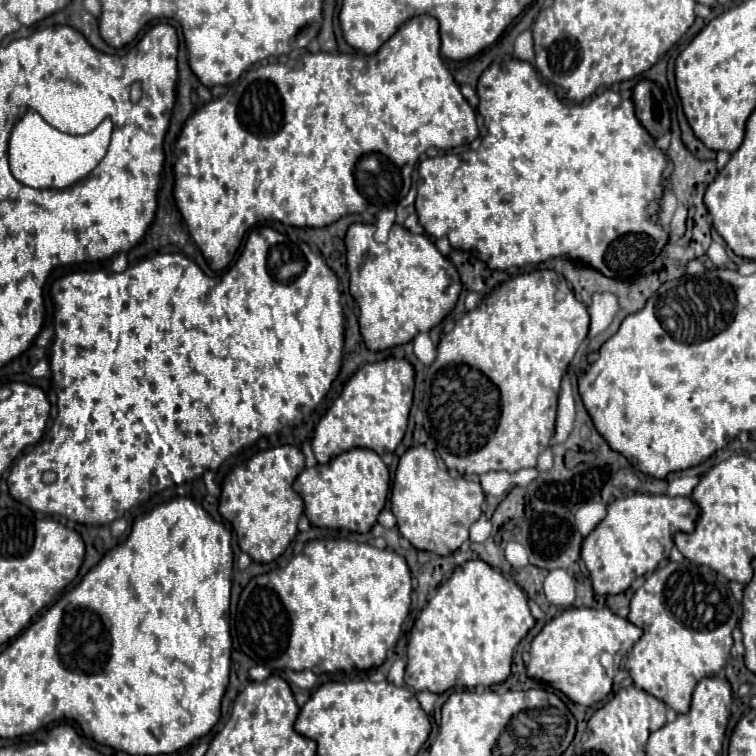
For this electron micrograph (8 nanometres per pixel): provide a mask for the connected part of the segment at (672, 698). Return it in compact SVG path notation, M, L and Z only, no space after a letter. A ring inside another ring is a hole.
M671 560L665 566L657 568L653 574L649 574L643 586L637 588L631 598L627 620L639 626L643 630L643 636L635 642L635 646L627 654L625 668L631 674L633 684L637 688L659 698L661 702L671 706L677 714L685 714L689 710L691 694L697 682L705 676L717 676L729 658L733 646L731 632L739 622L739 604L735 602L727 582L729 582L727 578L723 578L721 574L717 574L707 566L693 564L689 560L685 562Z

